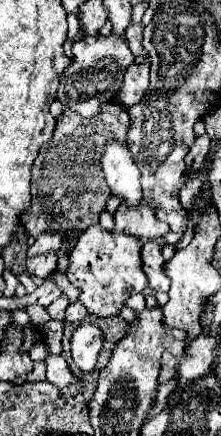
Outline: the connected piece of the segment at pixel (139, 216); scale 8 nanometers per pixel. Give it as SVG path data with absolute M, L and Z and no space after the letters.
M143 201L143 205L137 205L131 209L131 205L119 205L119 209L113 213L115 227L113 233L127 233L133 237L139 237L141 241L155 241L161 239L169 227L155 217L155 209Z

